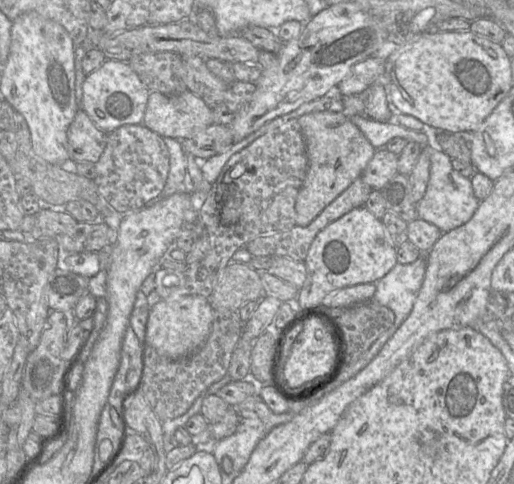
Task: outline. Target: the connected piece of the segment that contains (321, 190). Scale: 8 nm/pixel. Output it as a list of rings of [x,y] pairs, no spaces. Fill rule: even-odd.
[[[312,112],[299,117],[298,122],[306,144],[308,167],[295,212],[296,225],[305,227],[362,175],[376,149],[343,112]]]

